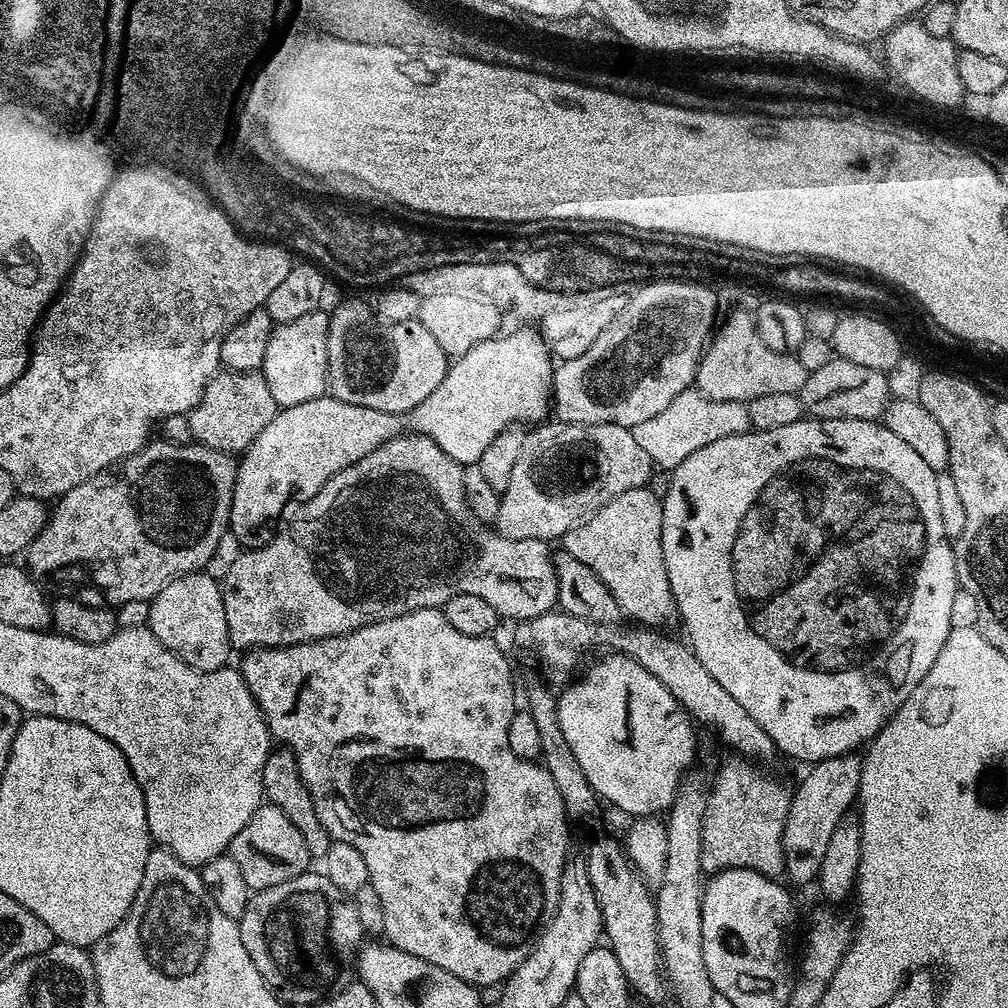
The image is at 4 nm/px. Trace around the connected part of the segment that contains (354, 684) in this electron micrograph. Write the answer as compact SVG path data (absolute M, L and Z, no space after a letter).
M419 608L401 616L386 618L382 622L367 624L341 636L311 640L305 644L288 644L284 648L250 648L243 653L244 661L238 664L240 677L246 682L250 694L256 700L256 705L260 707L260 713L264 715L269 737L277 745L289 748L294 754L298 774L314 802L314 810L318 814L322 826L326 826L326 830L333 840L341 840L350 846L354 846L354 850L358 850L358 854L362 854L362 859L366 861L368 883L374 886L374 890L378 890L378 898L382 898L382 914L386 914L386 926L383 935L386 937L387 943L393 944L398 950L406 950L406 954L414 954L414 958L422 958L434 966L442 966L442 970L462 978L467 984L473 986L481 986L480 984L503 985L514 969L532 953L533 948L536 947L537 938L543 934L545 926L556 914L564 866L570 859L570 853L568 853L568 824L570 825L570 817L564 811L562 794L558 794L558 786L554 786L554 778L550 778L550 774L544 769L543 763L518 758L518 754L514 754L514 750L510 750L510 738L506 733L510 731L510 718L514 718L514 714L518 710L516 688L512 685L512 668L508 665L503 650L494 641L495 639L492 636L471 636L470 634L461 634L459 630L454 630L454 626L450 626L450 622L446 622L440 608Z

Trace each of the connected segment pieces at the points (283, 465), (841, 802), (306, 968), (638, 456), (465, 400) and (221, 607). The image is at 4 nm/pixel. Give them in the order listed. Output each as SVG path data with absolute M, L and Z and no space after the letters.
M330 395L319 396L310 402L298 402L298 406L280 408L262 434L254 438L248 451L239 457L234 482L232 505L228 515L228 527L245 549L261 548L276 535L285 519L284 508L305 504L334 474L354 466L366 454L385 444L392 436L405 431L399 415L382 410L370 410L366 406L350 406L350 402L336 400Z
M856 754L817 760L809 768L800 785L795 785L784 827L784 871L796 884L812 884L817 879L830 836L857 803L862 778L862 760Z
M309 870L298 878L290 878L290 882L282 882L278 886L270 886L255 893L249 899L244 913L240 915L238 923L242 934L242 946L246 946L246 954L250 954L250 962L258 966L258 974L262 974L265 986L285 1006L319 1005L320 1001L337 987L336 979L340 976L340 955L344 951L355 953L365 943L366 933L362 922L358 922L355 903L339 904L336 900L328 901L328 892L332 894L336 891L334 882L330 882L330 878L325 876L323 871Z
M548 423L533 427L524 437L510 482L500 497L494 521L494 531L499 536L559 541L581 520L618 498L618 494L645 487L654 473L650 454L638 446L631 428L617 424Z
M524 326L509 336L497 334L486 342L478 342L466 354L455 357L449 363L448 372L438 382L438 390L426 398L414 410L406 414L406 420L413 433L429 436L454 462L462 466L479 464L486 446L498 438L500 432L513 426L532 426L543 421L544 416L550 412L550 393L552 390L552 377L554 375L554 357L548 351L548 342L535 327Z
M206 570L187 572L184 576L175 576L170 583L162 586L162 590L158 590L158 594L153 596L150 601L150 614L146 626L155 634L158 642L162 642L162 646L166 646L166 650L170 650L182 662L186 662L191 668L199 672L209 672L225 667L229 663L228 655L233 655L234 652L226 630L224 589L221 581L215 580Z

